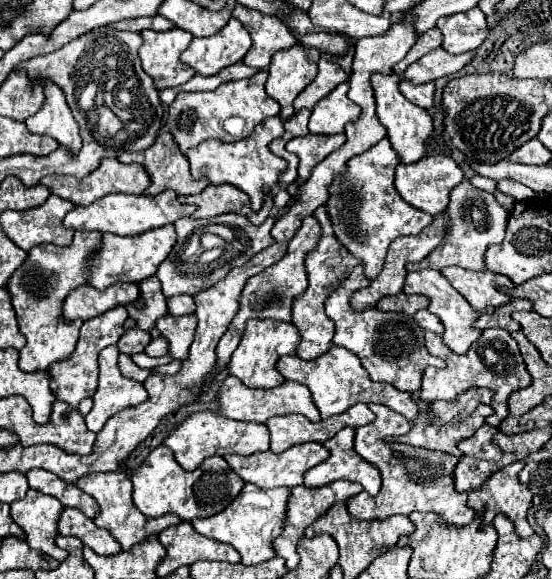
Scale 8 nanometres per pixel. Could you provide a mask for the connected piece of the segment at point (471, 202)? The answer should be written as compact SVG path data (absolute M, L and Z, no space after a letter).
M463 180L451 192L451 202L447 206L447 212L451 216L451 228L449 228L445 240L441 242L441 246L437 246L421 262L407 264L409 272L423 270L423 268L443 270L447 266L461 266L461 268L467 268L467 270L485 270L485 250L487 250L489 244L495 244L495 242L503 240L509 212L503 210L489 192L475 188L469 180Z

